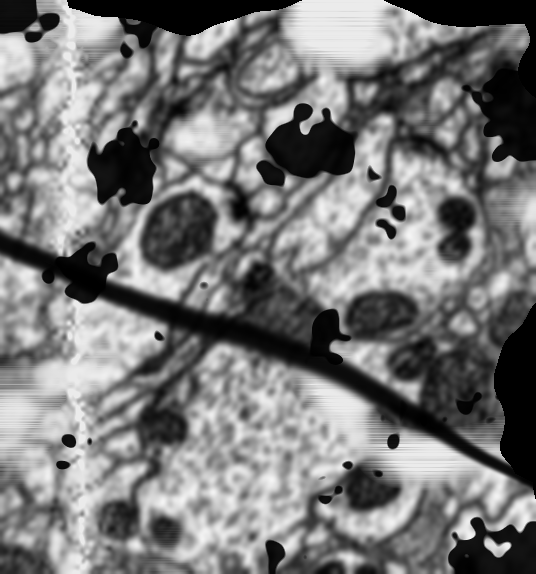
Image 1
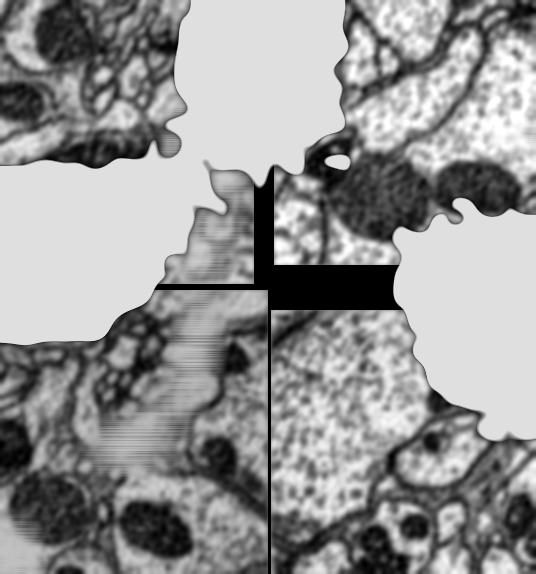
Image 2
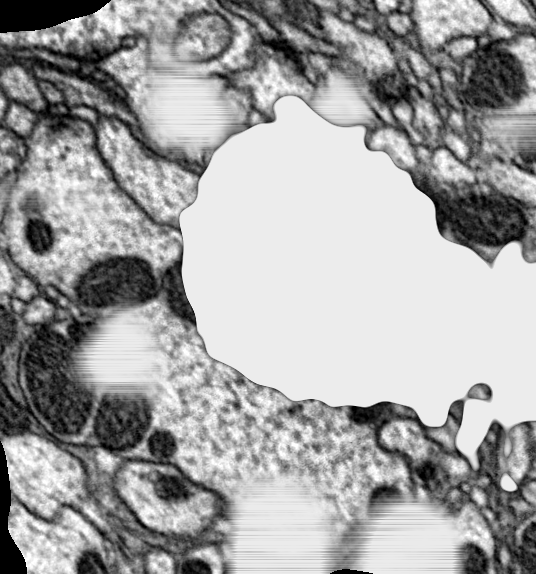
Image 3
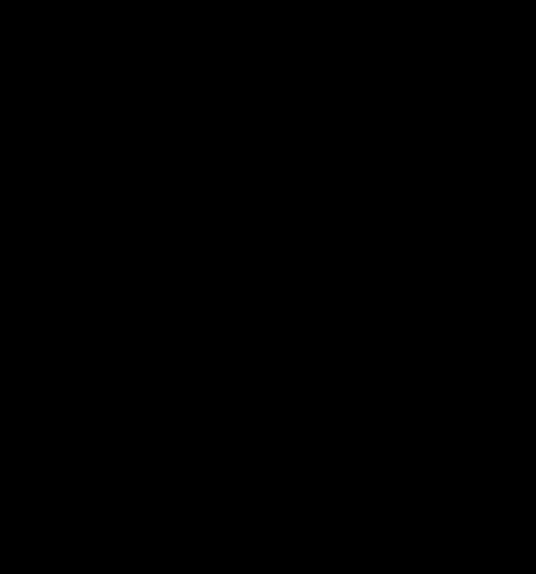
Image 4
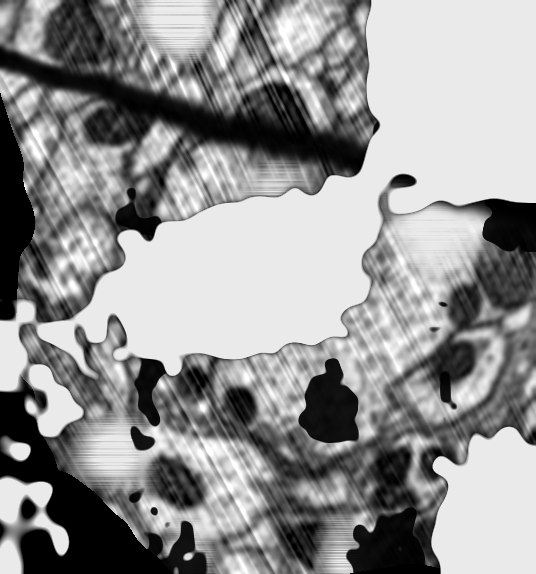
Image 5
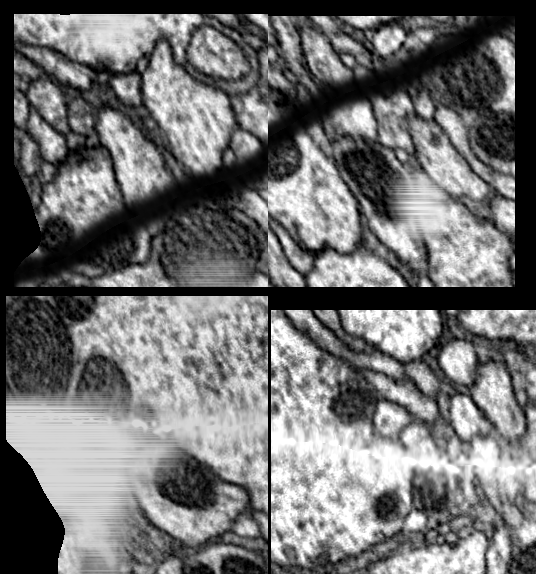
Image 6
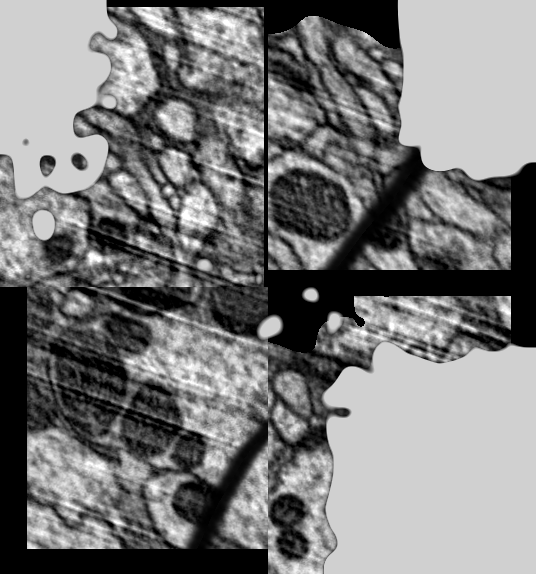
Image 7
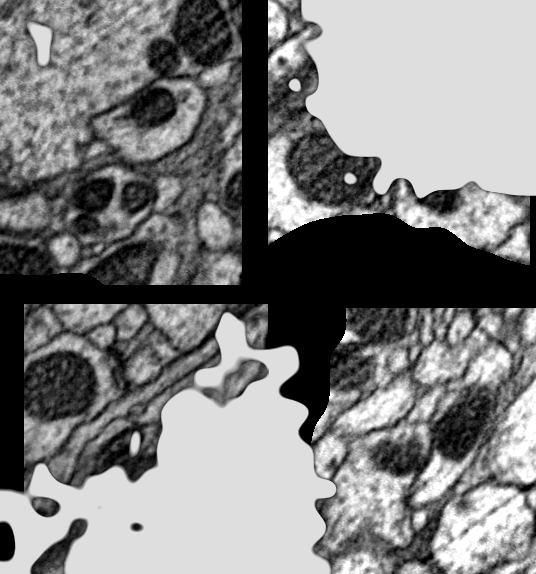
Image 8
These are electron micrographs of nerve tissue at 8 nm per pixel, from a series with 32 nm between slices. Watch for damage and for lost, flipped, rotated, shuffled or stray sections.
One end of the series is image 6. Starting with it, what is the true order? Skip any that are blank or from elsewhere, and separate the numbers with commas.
6, 1, 7, 8, 5, 3, 2

